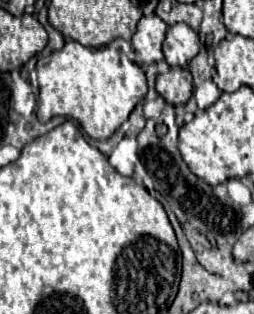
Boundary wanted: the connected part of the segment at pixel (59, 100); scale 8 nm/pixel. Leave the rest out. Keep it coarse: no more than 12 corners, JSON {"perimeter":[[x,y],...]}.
{"perimeter":[[117,38],[38,57],[36,116],[108,139],[146,97]]}

